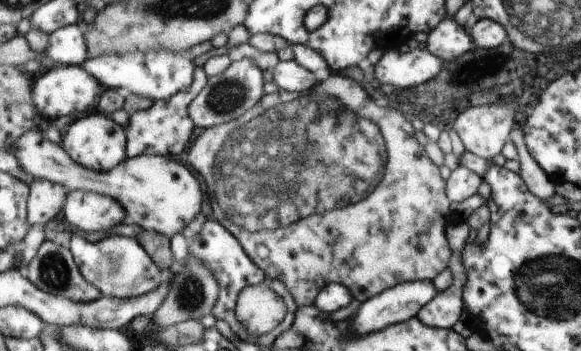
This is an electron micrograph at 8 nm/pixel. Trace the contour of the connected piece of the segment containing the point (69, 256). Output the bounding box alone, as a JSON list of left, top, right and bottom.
[27,240,103,303]

